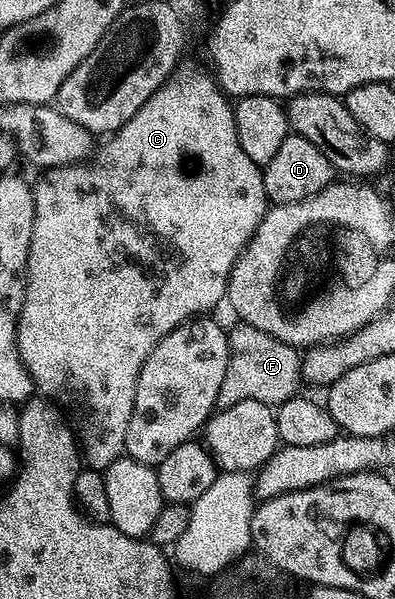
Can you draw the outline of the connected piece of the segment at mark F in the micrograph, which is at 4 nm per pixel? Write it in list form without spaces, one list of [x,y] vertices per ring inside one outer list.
[[[242,323],[230,326],[227,342],[229,367],[225,371],[225,379],[221,379],[221,391],[215,400],[220,410],[233,407],[242,400],[256,400],[278,407],[300,392],[301,353],[294,345],[281,343],[281,339],[273,339],[273,335]]]

